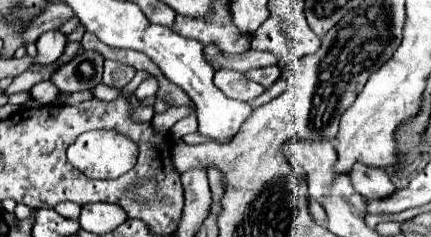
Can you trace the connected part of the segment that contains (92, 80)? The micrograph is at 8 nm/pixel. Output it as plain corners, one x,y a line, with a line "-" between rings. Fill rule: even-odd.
83,51
81,55
85,55
85,57
73,57
71,63
61,65
51,75
51,83
55,83
55,87
61,93
85,91
85,89
93,89
101,83
103,55
99,55
95,51

